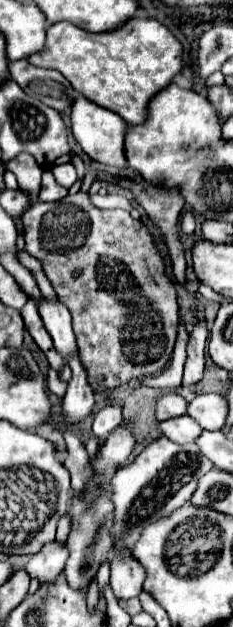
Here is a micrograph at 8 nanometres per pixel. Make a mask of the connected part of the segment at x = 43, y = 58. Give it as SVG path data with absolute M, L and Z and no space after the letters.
M132 17L116 29L90 33L62 21L46 29L46 45L28 57L36 67L60 71L70 85L92 103L118 113L128 125L144 121L148 99L164 89L182 67L182 45L154 19Z

